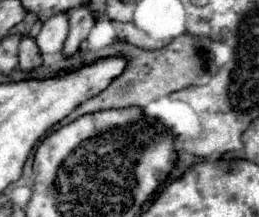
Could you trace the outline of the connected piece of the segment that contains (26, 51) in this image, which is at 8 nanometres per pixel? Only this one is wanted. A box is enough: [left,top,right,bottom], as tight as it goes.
[20,38,42,72]

